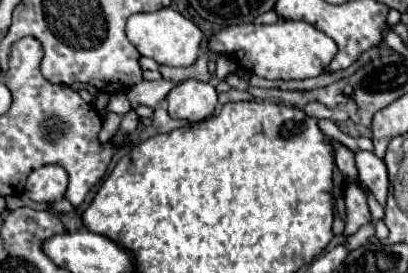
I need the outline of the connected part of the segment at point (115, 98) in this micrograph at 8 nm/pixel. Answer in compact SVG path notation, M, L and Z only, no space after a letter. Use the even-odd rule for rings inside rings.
M111 95L107 107L109 107L111 111L115 111L117 115L125 115L125 113L131 109L131 103L127 101L125 95Z

